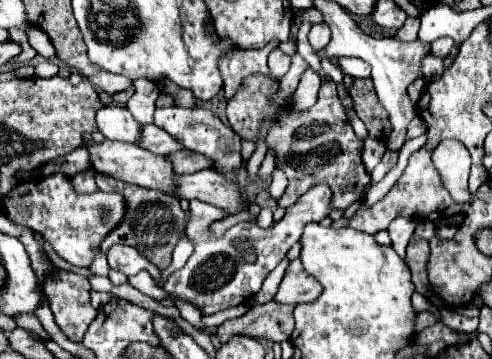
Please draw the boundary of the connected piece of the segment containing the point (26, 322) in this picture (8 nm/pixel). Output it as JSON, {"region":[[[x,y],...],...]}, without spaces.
{"region":[[[22,313],[22,315],[18,315],[18,317],[16,317],[16,323],[18,323],[18,327],[22,327],[22,329],[28,329],[28,331],[36,333],[36,335],[38,335],[38,337],[42,337],[42,339],[48,339],[48,333],[42,329],[40,321],[38,321],[34,315],[30,315],[30,313]]]}

